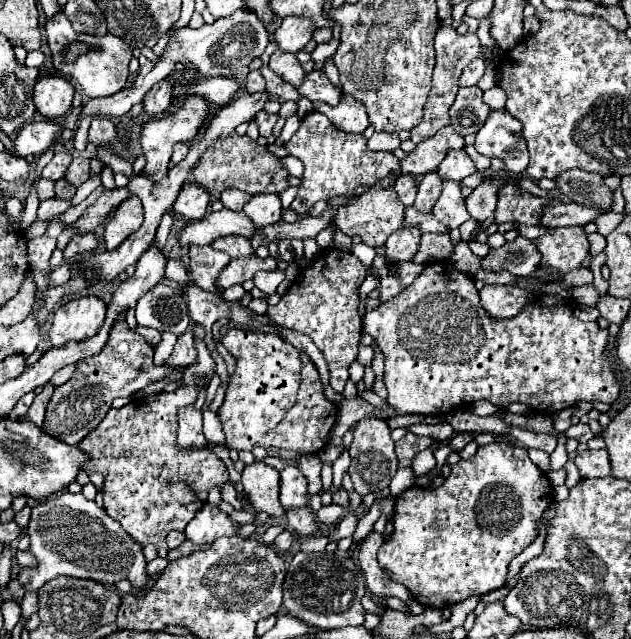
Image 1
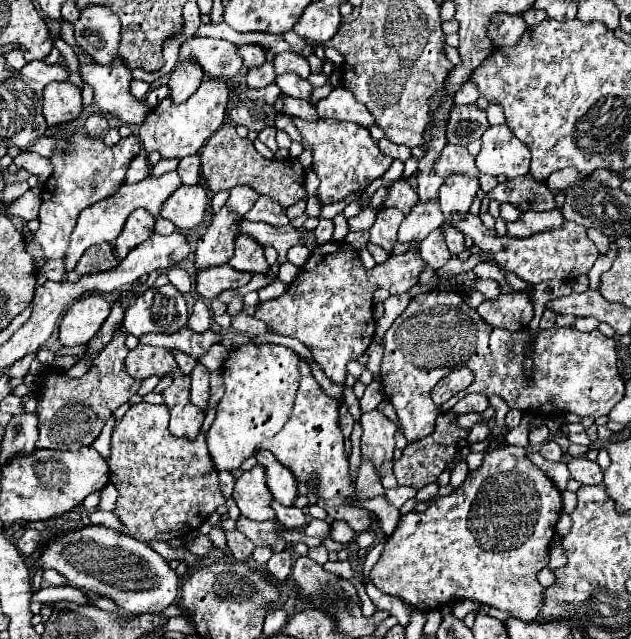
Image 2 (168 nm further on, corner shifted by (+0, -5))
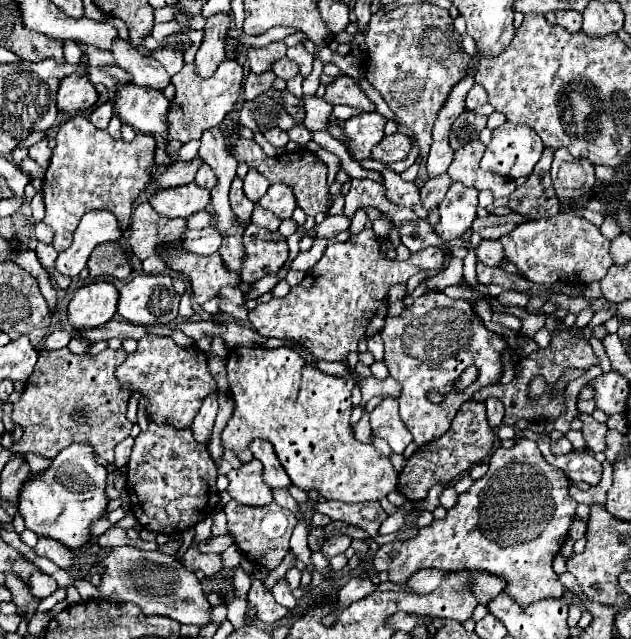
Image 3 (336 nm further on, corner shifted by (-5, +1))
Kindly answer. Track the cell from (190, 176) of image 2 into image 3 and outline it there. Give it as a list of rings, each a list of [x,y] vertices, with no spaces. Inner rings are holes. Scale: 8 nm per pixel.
[[[206,165],[206,167],[202,167],[198,173],[196,173],[196,185],[198,187],[202,187],[202,189],[214,189],[216,187],[216,183],[218,183],[218,179],[216,179],[216,175],[214,175],[214,171]]]

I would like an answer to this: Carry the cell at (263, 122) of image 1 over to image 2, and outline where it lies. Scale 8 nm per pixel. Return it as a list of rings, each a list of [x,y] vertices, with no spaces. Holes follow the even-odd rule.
[[[265,127],[263,131],[259,131],[259,141],[263,141],[271,151],[277,151],[277,143],[275,143],[275,127]]]

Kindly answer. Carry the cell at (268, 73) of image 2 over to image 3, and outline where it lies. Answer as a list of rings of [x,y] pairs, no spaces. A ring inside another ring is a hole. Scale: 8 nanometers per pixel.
[[[276,41],[276,43],[270,43],[266,47],[260,47],[260,49],[250,49],[248,51],[248,61],[250,61],[250,69],[254,73],[264,73],[264,71],[270,71],[272,63],[276,59],[282,59],[286,55],[286,43],[284,41]]]

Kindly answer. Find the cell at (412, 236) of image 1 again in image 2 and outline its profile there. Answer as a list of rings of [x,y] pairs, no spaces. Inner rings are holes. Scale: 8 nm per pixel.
[[[437,201],[417,203],[415,209],[403,219],[399,227],[397,241],[399,243],[421,243],[433,229],[437,229],[445,221],[443,211]]]

